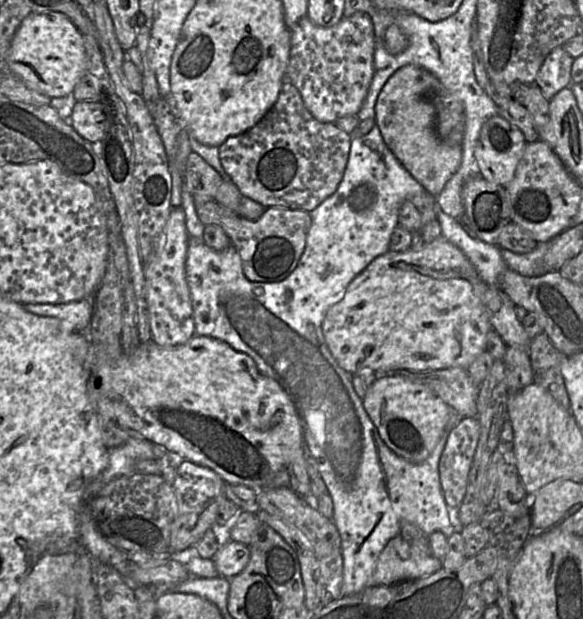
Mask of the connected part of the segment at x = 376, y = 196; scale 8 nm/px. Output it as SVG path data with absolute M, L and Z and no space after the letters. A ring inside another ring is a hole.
M377 125L364 136L352 136L347 164L341 182L336 191L321 202L314 210L310 211L311 226L307 232L306 244L296 268L291 274L280 282L252 282L248 280L242 268L241 258L236 249L230 245L224 250L214 250L207 246L203 239L191 239L189 236L187 256L185 262L186 279L190 290L193 308L195 335L208 336L229 344L233 349L249 355L258 370L265 376L277 381L288 398L295 405L303 429L305 448L310 451L317 468L333 503L333 519L341 540L341 554L343 558L343 584L342 596L352 595L372 585L372 574L375 570L378 557L388 541L400 535L400 522L409 521L417 525L427 536L435 531L442 532L447 538L455 529L450 522L450 509L447 506L442 492L439 478L439 461L444 450L448 435L454 423L449 422L441 438L430 456L422 463L414 464L394 453L381 439L377 428L365 411L362 399L356 394L352 386L352 374L342 369L331 354L322 332L322 323L329 308L339 302L350 282L359 275L375 258L389 250L390 239L394 229L398 226L398 213L404 201L425 192L425 189L401 165L394 154L385 144Z

